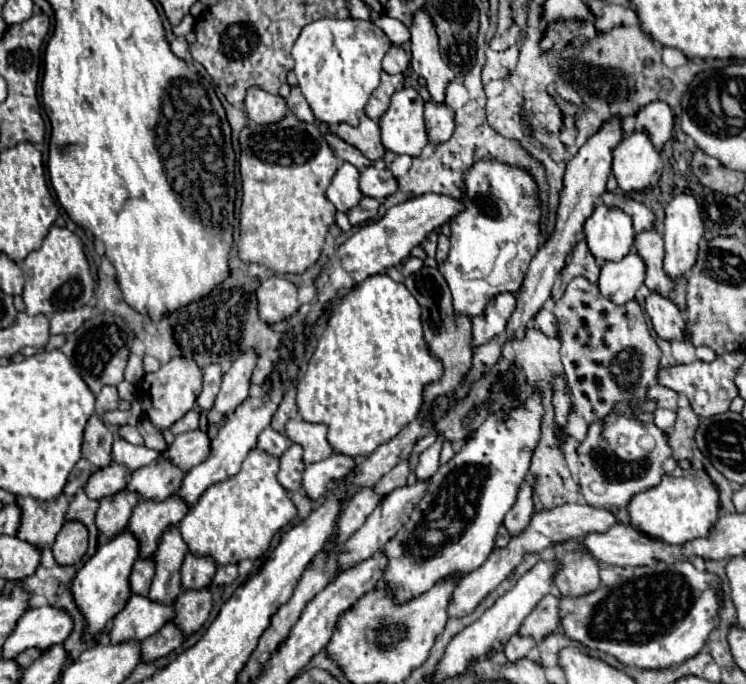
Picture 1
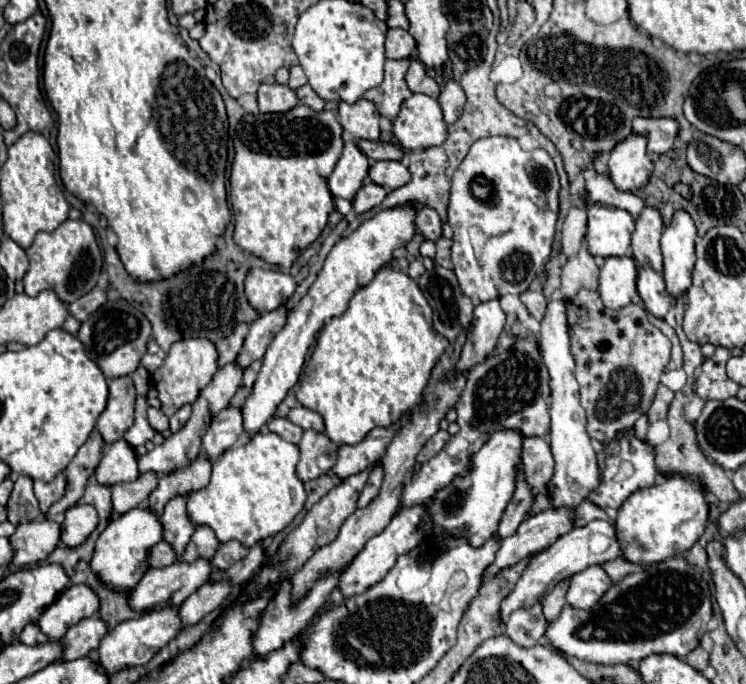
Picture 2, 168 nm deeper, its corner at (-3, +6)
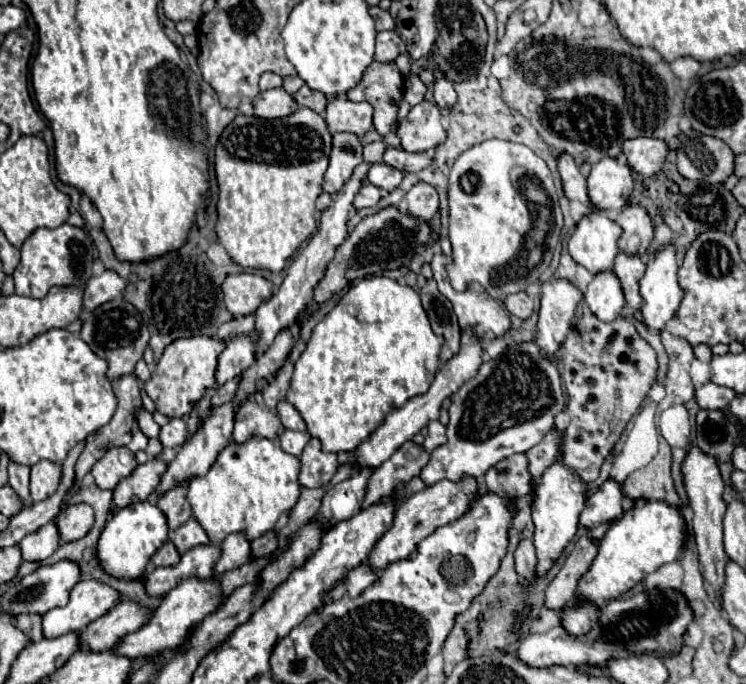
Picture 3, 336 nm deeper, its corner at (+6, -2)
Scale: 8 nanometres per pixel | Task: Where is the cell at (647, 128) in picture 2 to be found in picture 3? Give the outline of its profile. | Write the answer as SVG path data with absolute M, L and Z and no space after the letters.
M631 138L623 144L623 154L627 156L629 166L643 174L653 176L661 170L669 148L659 138Z

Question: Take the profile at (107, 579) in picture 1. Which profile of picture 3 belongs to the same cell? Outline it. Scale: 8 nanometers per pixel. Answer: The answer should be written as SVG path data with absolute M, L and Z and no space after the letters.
M149 502L131 504L127 508L117 510L107 520L105 530L101 532L101 538L97 544L99 564L103 564L103 572L111 572L111 576L123 576L123 580L143 578L149 558L167 540L169 540L169 530L167 530L165 514Z

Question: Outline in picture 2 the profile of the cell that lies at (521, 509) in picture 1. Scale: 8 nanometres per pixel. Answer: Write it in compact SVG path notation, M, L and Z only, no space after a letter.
M524 438L522 464L528 476L528 484L532 484L532 492L538 494L540 490L546 490L554 472L550 442L544 438Z

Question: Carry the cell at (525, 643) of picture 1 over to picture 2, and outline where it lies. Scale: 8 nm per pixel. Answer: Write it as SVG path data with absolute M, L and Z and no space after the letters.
M542 604L530 608L522 606L514 610L506 622L506 634L520 646L536 646L548 628L548 620L542 614Z

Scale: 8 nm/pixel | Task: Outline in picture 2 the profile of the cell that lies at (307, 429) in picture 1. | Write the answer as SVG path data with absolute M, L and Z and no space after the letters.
M294 406L294 408L288 412L288 420L292 420L294 424L298 424L298 426L304 428L304 430L308 430L308 428L312 428L312 430L316 430L316 432L322 432L322 430L324 430L324 420L322 420L322 416L320 416L318 412L312 412L312 410L304 408L304 406Z

